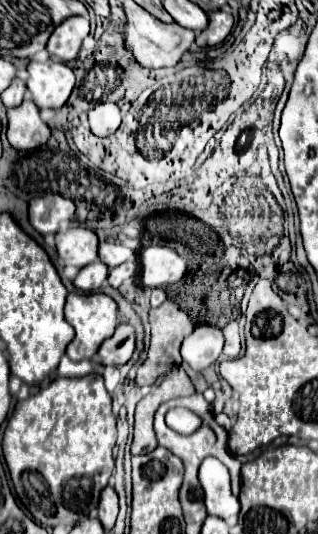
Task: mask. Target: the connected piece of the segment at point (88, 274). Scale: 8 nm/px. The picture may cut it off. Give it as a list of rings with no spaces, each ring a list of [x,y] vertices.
[[[96,260],[96,262],[84,266],[84,268],[76,274],[76,278],[72,280],[72,284],[74,284],[78,290],[82,290],[82,292],[94,292],[94,290],[98,290],[98,288],[102,286],[102,282],[106,280],[106,276],[108,276],[106,264],[102,264],[102,262]]]

